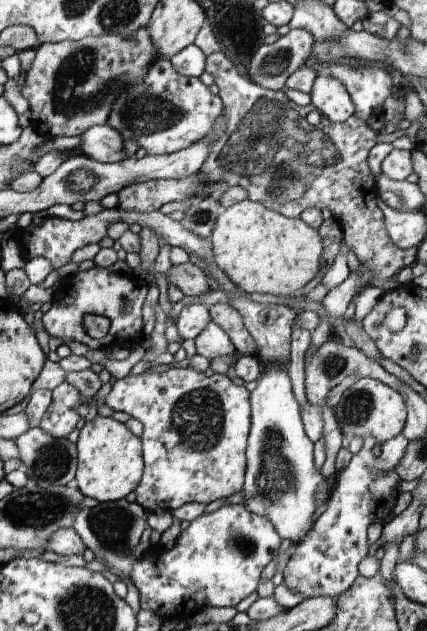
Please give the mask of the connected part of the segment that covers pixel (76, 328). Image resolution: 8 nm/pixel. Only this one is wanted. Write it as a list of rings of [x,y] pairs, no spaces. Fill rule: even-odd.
[[[100,267],[76,273],[63,281],[60,289],[50,294],[52,308],[43,317],[44,330],[50,337],[64,342],[80,342],[90,350],[111,349],[120,343],[121,347],[134,349],[139,353],[137,340],[142,333],[142,309],[147,296],[148,284],[138,277],[126,277],[117,272],[109,272]],[[126,305],[129,310],[126,312]],[[86,314],[97,314],[110,320],[110,330],[102,339],[92,339],[83,327]]]

